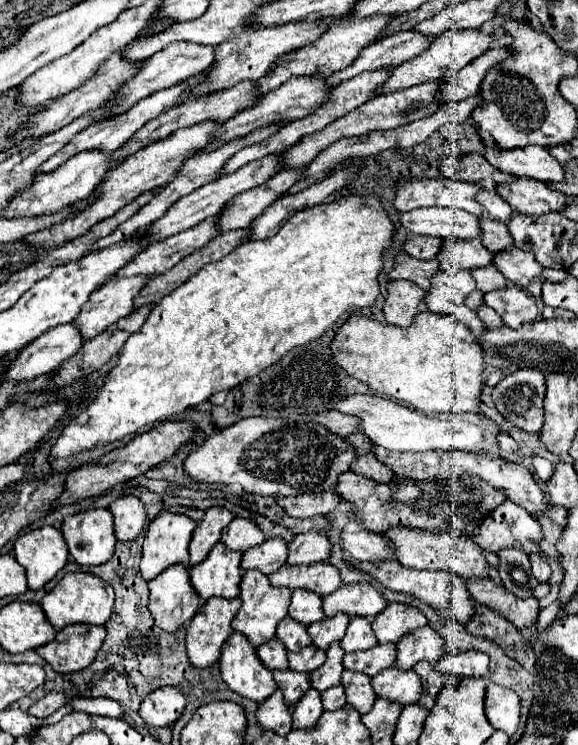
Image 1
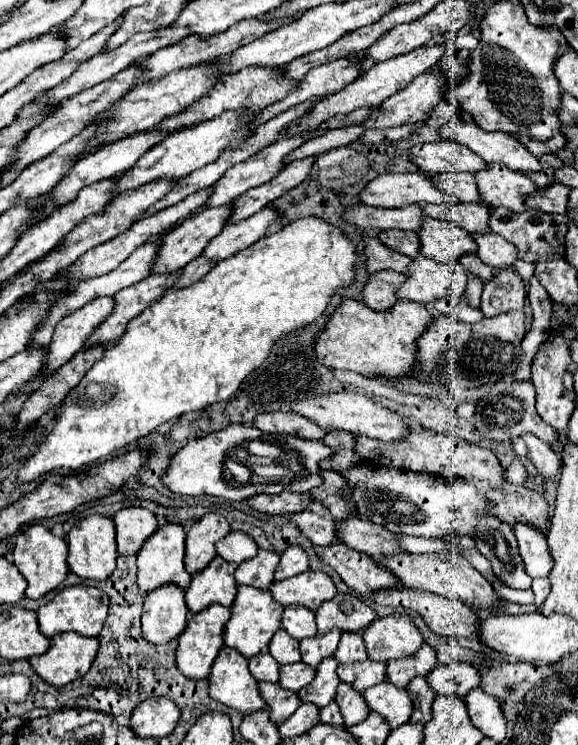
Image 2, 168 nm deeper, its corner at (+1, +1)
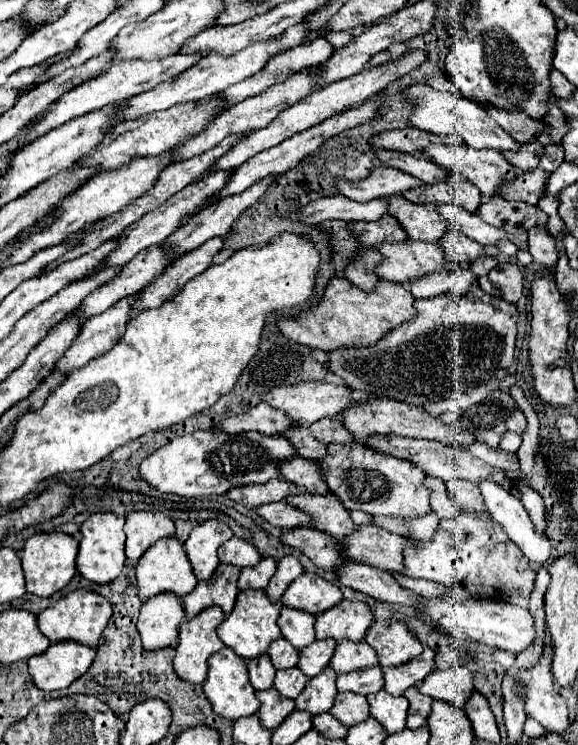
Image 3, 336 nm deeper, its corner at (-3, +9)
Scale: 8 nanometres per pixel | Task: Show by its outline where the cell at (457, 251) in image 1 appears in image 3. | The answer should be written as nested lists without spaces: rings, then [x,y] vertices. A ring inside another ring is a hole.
[[[395,195],[389,199],[391,215],[403,225],[409,239],[415,241],[439,241],[447,231],[449,225],[443,221],[443,217],[437,213],[437,205],[417,205],[407,201],[401,195]]]

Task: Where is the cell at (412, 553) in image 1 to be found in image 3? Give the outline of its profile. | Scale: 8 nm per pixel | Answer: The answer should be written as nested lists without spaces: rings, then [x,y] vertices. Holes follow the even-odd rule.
[[[299,493],[293,497],[287,497],[287,501],[303,511],[307,511],[309,515],[313,515],[313,523],[315,529],[325,531],[333,537],[337,537],[339,541],[343,537],[349,537],[355,531],[355,525],[349,517],[349,509],[343,507],[343,503],[339,501],[339,497],[335,497],[333,493],[323,495],[311,495],[311,493]]]

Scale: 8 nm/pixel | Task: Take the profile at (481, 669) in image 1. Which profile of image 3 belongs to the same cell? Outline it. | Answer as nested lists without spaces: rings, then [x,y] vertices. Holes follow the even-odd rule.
[[[465,665],[451,669],[433,669],[419,685],[419,691],[437,701],[449,701],[455,707],[463,709],[473,693],[473,673]]]

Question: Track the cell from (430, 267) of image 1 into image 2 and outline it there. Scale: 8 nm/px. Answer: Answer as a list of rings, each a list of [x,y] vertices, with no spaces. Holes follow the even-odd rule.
[[[363,235],[363,241],[365,241],[365,257],[367,257],[365,267],[369,273],[383,271],[383,269],[393,269],[399,273],[407,271],[407,265],[411,263],[407,255],[387,249],[379,239],[369,237],[369,235]]]

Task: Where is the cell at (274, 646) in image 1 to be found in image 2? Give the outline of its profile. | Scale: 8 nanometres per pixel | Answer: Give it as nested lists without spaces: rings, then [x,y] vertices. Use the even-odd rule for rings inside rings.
[[[259,653],[249,659],[249,671],[257,681],[279,681],[279,663],[269,653]]]

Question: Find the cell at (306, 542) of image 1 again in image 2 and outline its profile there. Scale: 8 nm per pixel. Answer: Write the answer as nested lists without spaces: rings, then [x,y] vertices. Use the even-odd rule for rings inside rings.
[[[293,545],[291,549],[287,549],[287,553],[281,555],[281,561],[277,565],[273,581],[283,581],[283,579],[289,579],[289,577],[295,577],[295,575],[299,575],[307,569],[309,569],[309,559],[307,559],[305,551]]]

